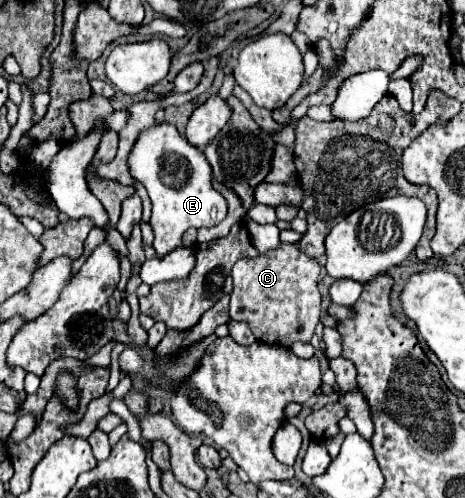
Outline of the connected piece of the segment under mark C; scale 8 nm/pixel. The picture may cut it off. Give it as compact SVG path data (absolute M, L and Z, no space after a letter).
M280 242L274 250L268 250L262 256L238 260L232 268L234 290L230 294L230 308L228 308L230 320L250 324L250 330L256 336L256 340L264 342L264 344L288 348L296 340L310 342L310 338L314 336L314 328L320 320L320 302L322 302L322 296L318 290L320 272L322 272L322 268L320 268L318 260L300 252L300 248L296 244Z

